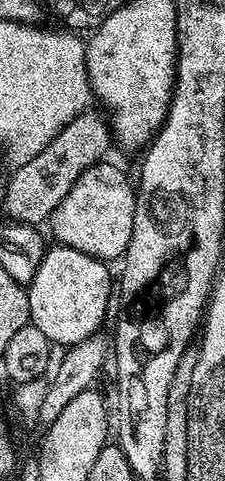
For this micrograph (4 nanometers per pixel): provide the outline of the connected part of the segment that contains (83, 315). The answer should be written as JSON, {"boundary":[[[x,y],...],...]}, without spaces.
{"boundary":[[[53,245],[46,250],[43,261],[39,261],[39,269],[35,277],[27,285],[29,292],[29,322],[47,337],[50,344],[62,343],[62,348],[68,349],[73,344],[83,341],[96,334],[99,323],[105,317],[105,310],[109,307],[109,294],[114,294],[115,279],[109,276],[109,271],[102,260],[91,257],[87,253],[79,253],[79,249],[71,249],[60,245]]]}

